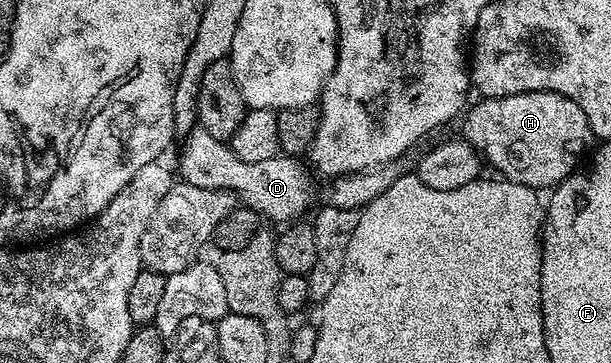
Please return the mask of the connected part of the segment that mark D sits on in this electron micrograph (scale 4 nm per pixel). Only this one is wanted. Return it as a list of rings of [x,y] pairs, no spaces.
[[[195,127],[184,139],[182,158],[178,165],[182,168],[181,180],[192,187],[208,187],[232,191],[247,209],[255,209],[263,218],[290,223],[310,205],[314,197],[314,185],[310,182],[311,170],[301,165],[294,155],[279,155],[264,159],[260,163],[248,163],[231,151],[229,144]]]

